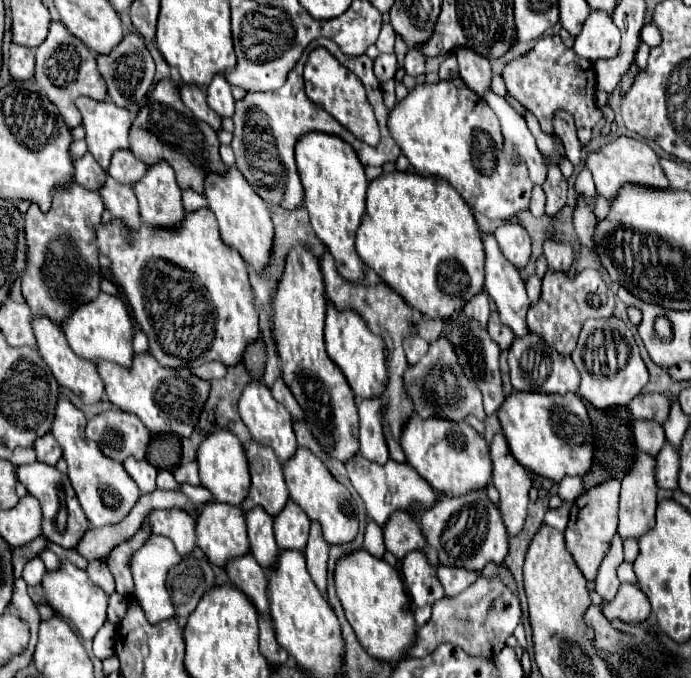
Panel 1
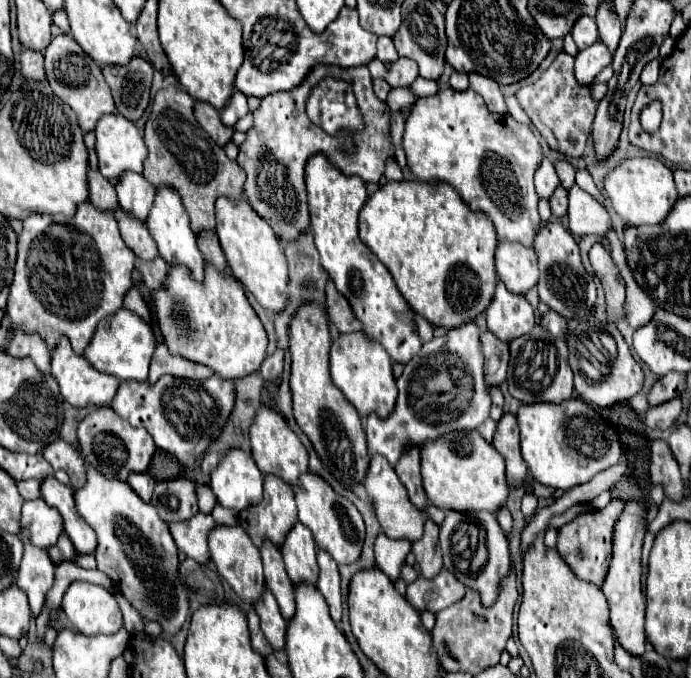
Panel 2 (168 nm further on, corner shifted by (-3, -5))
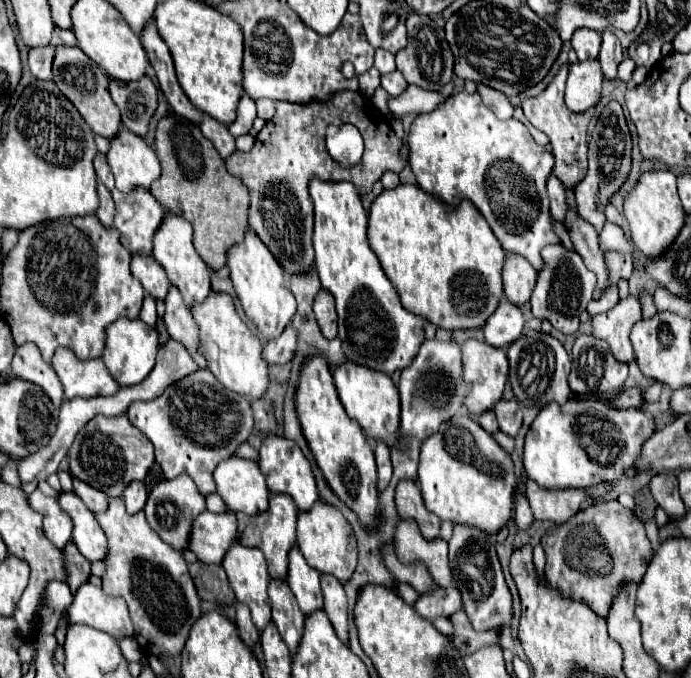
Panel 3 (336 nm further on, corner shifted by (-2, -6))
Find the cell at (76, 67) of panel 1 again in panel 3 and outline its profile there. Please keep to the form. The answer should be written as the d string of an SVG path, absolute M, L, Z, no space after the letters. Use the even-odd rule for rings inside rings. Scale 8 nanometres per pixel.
M57 46L53 62L53 82L73 102L73 106L79 110L79 114L95 134L109 140L115 138L115 132L119 132L121 126L121 114L109 96L109 78L99 66L95 66L95 62L91 62L91 58L87 58L87 54L83 54L79 48Z

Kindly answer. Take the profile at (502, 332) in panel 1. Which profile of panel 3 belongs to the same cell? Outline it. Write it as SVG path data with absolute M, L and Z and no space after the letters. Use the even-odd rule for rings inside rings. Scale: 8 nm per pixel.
M465 340L461 344L461 360L463 360L463 380L471 384L471 390L465 398L465 408L469 410L471 416L479 416L487 410L493 410L493 406L501 400L503 388L507 382L507 354L503 350L495 350L493 346L487 346L485 342L479 340Z

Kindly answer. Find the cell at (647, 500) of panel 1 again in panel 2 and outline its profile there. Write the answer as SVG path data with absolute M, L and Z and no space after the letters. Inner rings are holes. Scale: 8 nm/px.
M644 499L628 501L620 519L614 527L614 557L610 561L610 571L602 583L602 593L608 599L610 607L610 623L616 629L616 637L626 651L632 655L644 653L644 599L642 599L642 571L640 571L640 557L642 557L642 543L648 527L648 507Z

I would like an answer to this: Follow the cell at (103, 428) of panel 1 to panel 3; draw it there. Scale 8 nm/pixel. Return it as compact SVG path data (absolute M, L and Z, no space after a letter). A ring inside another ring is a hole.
M99 414L91 418L91 422L87 422L87 426L83 426L83 430L75 436L75 442L67 452L67 462L73 478L87 482L91 488L105 492L109 498L119 498L129 482L143 480L147 476L155 458L151 440L135 430L125 414L115 418Z

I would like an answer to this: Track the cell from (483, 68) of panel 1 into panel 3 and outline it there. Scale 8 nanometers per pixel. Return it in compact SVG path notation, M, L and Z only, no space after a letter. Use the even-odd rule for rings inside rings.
M479 84L477 92L481 94L485 106L491 108L501 120L507 120L507 118L513 116L513 106L511 106L511 102L509 102L509 98L505 94L499 94L497 90L493 90L489 86L483 86L483 84Z

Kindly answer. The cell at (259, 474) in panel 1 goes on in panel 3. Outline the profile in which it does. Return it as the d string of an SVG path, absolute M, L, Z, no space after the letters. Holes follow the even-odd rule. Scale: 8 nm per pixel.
M273 494L269 498L269 510L267 514L259 514L259 516L251 516L251 518L239 518L239 542L245 546L253 546L259 548L265 558L267 558L267 566L269 566L269 574L271 578L279 578L279 580L287 580L287 570L289 570L289 550L295 546L295 524L297 524L297 516L299 510L295 506L295 502L291 502L291 498L287 498L285 494Z

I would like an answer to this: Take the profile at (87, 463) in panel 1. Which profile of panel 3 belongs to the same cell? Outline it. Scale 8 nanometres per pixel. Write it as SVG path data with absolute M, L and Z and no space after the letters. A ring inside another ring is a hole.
M111 498L109 508L95 516L109 540L109 554L103 560L107 566L103 590L109 596L125 600L135 626L135 640L145 654L167 658L181 654L191 626L201 616L201 598L189 576L185 558L151 530L145 514L129 516L121 498Z

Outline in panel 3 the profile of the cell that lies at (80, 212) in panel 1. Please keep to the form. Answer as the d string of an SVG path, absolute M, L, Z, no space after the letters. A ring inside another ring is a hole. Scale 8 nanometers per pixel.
M77 216L19 230L19 240L9 252L1 274L1 314L15 344L35 344L45 362L51 362L59 346L73 348L79 358L99 358L105 350L105 328L119 316L137 318L145 292L129 270L131 252L121 246L115 228L105 228L95 216Z

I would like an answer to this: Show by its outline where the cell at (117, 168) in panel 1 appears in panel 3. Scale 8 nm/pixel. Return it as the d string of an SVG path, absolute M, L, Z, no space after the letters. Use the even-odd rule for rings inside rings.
M143 188L115 198L115 228L119 230L119 242L131 254L151 254L153 236L163 218L165 210L155 196Z

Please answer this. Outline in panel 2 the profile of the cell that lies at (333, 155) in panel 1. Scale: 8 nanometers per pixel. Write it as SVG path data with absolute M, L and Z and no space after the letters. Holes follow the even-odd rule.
M316 153L306 163L306 189L310 209L310 229L322 267L330 273L336 289L350 301L356 317L364 323L364 333L376 339L392 357L406 365L422 347L414 313L400 295L388 269L368 251L358 237L358 213L366 203L366 185L360 177L344 175L332 161Z

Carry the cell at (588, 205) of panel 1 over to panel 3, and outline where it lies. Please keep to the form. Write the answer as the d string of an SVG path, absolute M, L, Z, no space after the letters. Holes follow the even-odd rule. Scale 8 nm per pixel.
M619 302L611 310L593 316L591 334L599 340L605 340L611 346L615 358L619 358L619 362L631 364L635 360L635 352L629 334L639 320L643 320L639 302Z

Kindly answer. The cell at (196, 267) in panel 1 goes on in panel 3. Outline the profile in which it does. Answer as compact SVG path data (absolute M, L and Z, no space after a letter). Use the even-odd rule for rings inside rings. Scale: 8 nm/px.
M211 292L209 298L203 304L197 304L191 312L201 328L201 352L207 358L207 366L215 378L227 390L245 394L249 400L261 398L269 386L269 370L261 354L263 346L257 334L239 318L233 300L227 294Z

